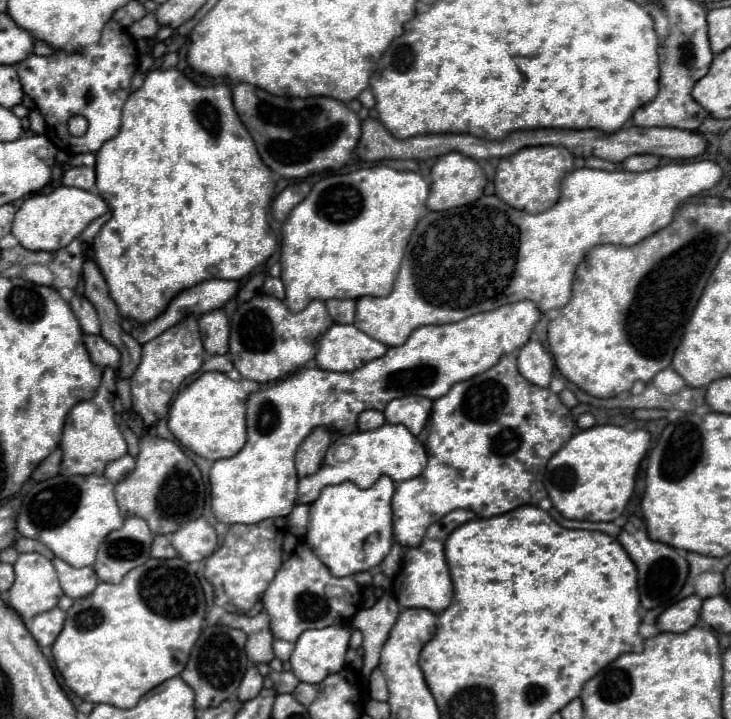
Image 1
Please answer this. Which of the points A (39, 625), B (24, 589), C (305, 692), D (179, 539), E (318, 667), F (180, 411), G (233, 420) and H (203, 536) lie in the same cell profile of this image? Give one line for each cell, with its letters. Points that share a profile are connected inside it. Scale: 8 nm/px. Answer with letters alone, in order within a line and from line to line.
A
B
C
D H
E
F G

